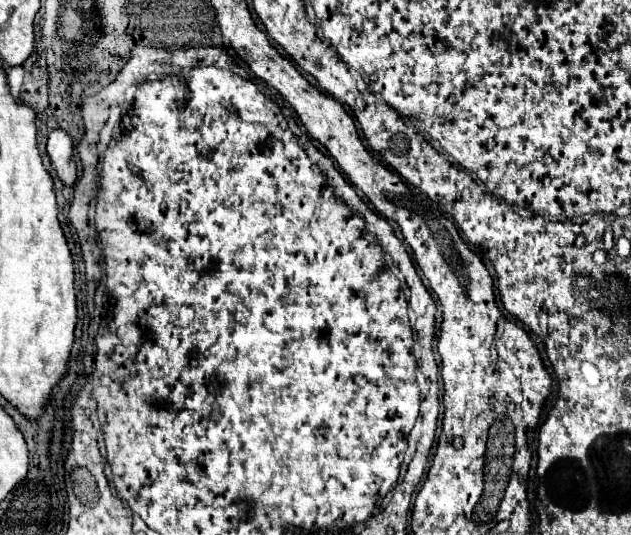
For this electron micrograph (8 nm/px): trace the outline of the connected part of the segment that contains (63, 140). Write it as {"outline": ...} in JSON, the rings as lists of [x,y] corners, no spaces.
{"outline":[[[57,129],[49,135],[47,155],[49,155],[53,169],[57,171],[59,181],[65,187],[73,187],[73,183],[77,179],[75,177],[75,161],[73,161],[73,141],[63,129]]]}

